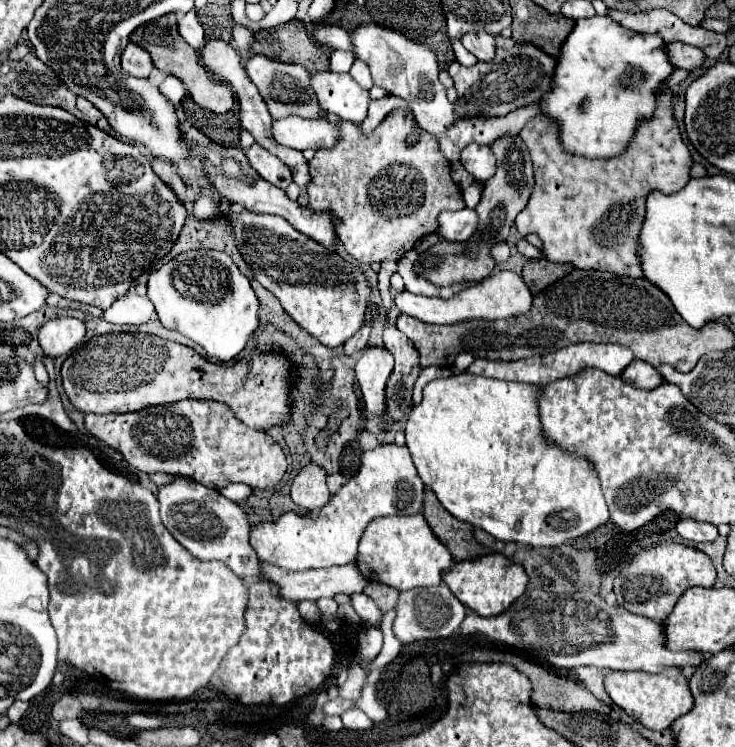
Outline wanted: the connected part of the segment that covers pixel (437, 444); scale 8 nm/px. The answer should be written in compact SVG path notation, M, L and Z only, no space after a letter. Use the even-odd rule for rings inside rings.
M452 374L432 380L424 388L422 402L412 408L404 432L418 476L434 490L440 504L454 518L470 522L502 542L554 548L606 524L608 506L592 466L540 438L536 408L538 390L538 386L472 374Z

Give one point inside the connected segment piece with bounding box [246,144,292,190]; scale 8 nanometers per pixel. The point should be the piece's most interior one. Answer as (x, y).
(273, 170)

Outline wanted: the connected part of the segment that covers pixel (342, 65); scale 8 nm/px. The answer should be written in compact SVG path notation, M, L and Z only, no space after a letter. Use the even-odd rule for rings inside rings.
M334 50L330 54L330 70L332 72L348 72L350 66L354 62L354 56L352 52L346 52L346 50Z

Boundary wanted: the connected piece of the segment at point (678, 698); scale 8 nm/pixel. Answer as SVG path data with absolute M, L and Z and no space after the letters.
M670 668L660 676L648 672L608 672L604 680L604 688L616 706L620 706L628 716L632 716L644 728L650 730L670 728L670 724L676 718L684 716L694 706L688 680L682 676L678 668Z

